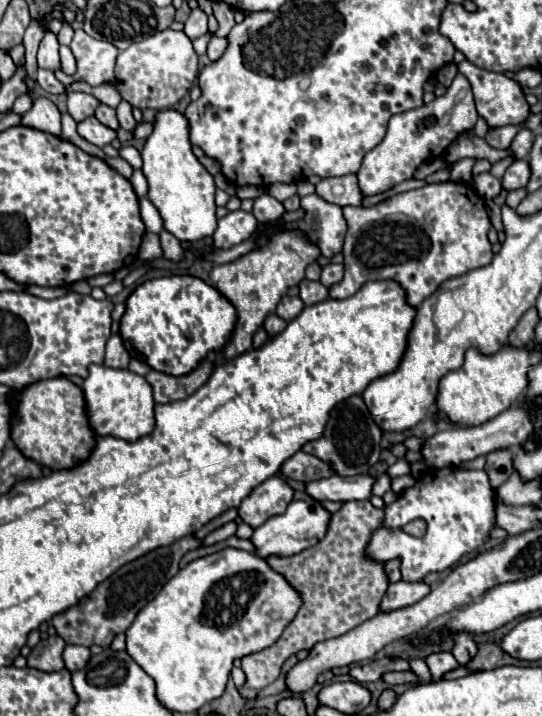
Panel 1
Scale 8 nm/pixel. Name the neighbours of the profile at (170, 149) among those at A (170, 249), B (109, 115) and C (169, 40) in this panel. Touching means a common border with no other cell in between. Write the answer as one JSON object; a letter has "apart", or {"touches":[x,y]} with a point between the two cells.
{"A":{"touches":[172,234]},"B":"apart","C":{"touches":[165,109]}}

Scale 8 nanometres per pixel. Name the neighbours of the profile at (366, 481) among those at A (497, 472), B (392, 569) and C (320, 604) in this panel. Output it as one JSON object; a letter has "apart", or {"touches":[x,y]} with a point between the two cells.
{"A":"apart","B":"apart","C":{"touches":[355,499]}}

